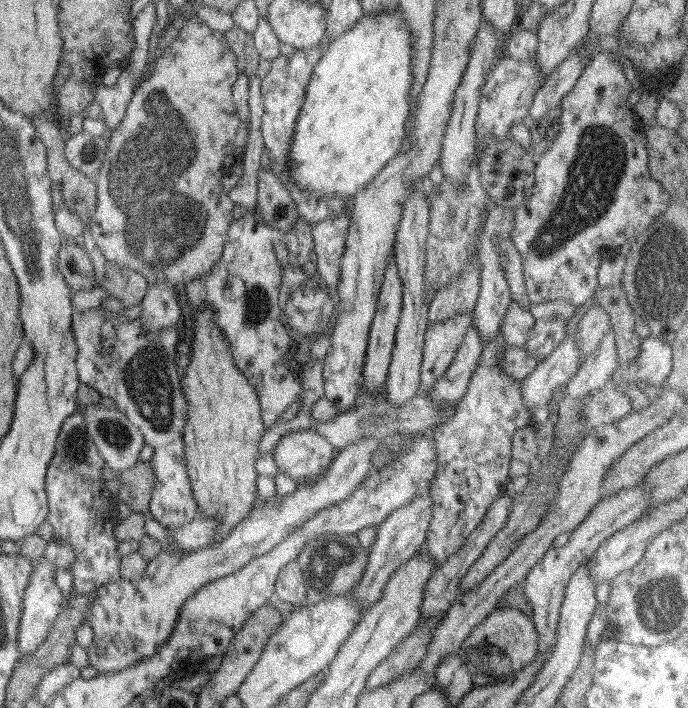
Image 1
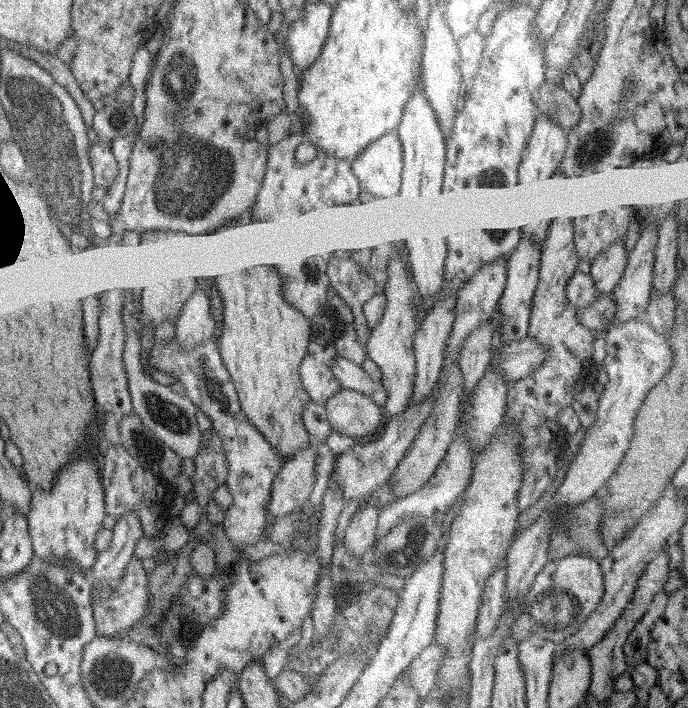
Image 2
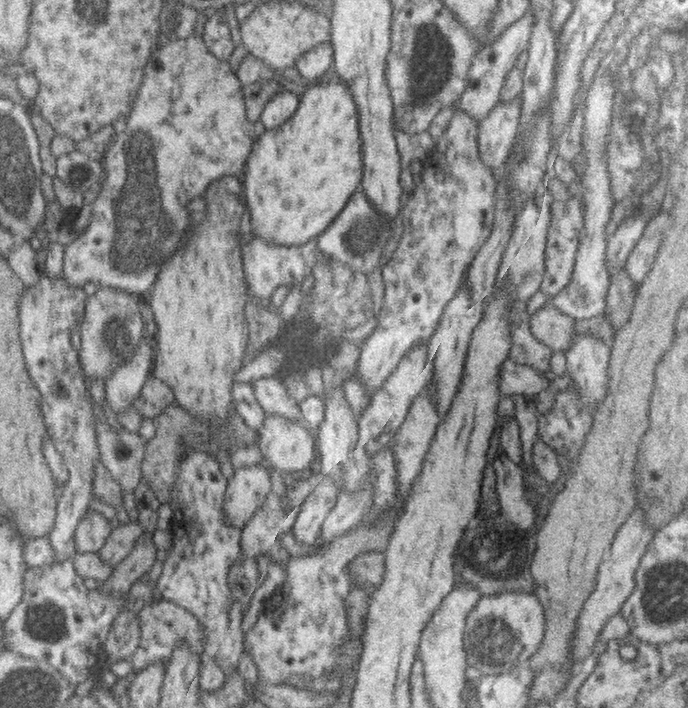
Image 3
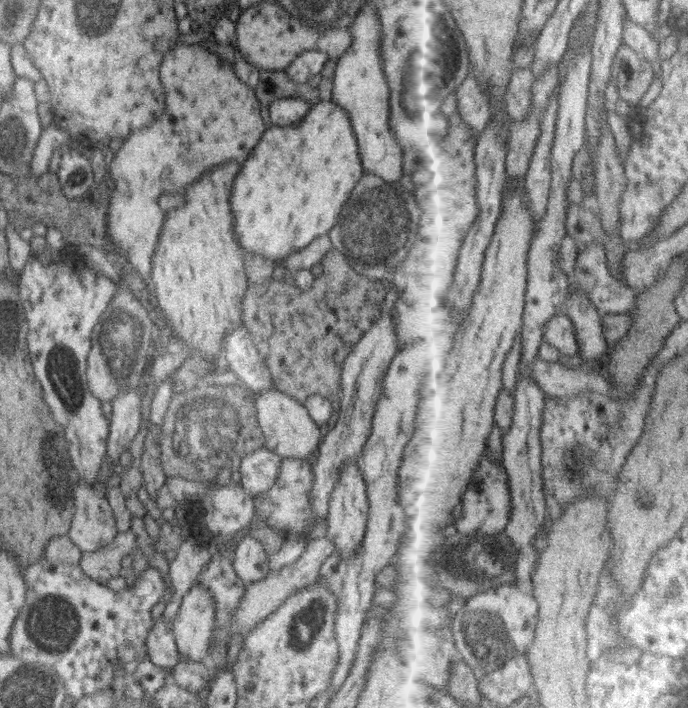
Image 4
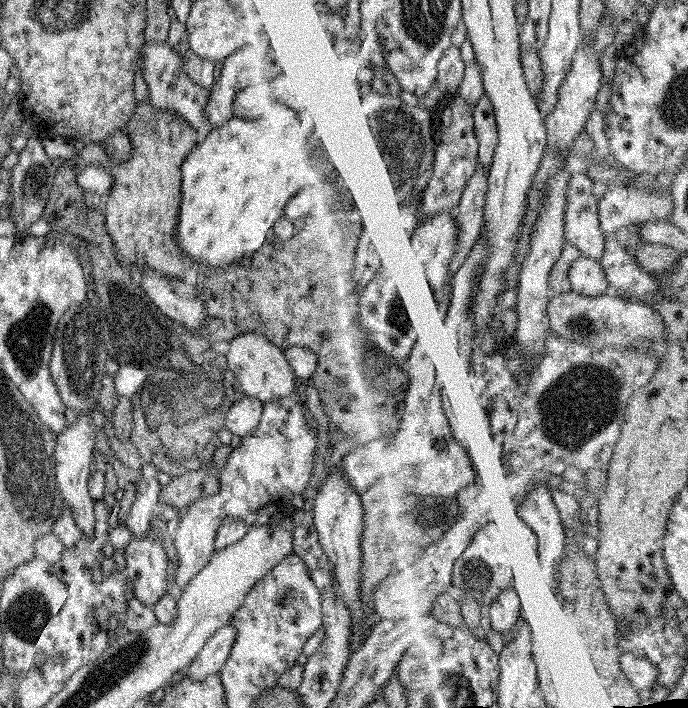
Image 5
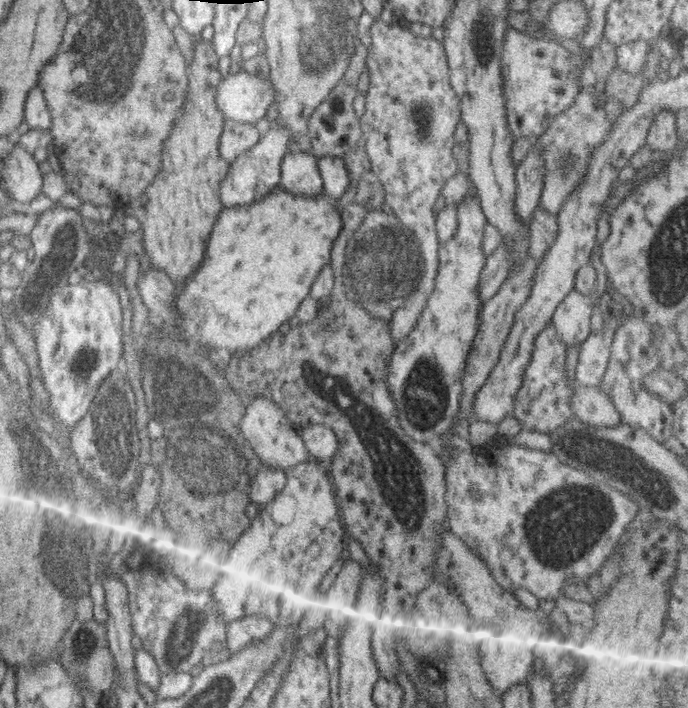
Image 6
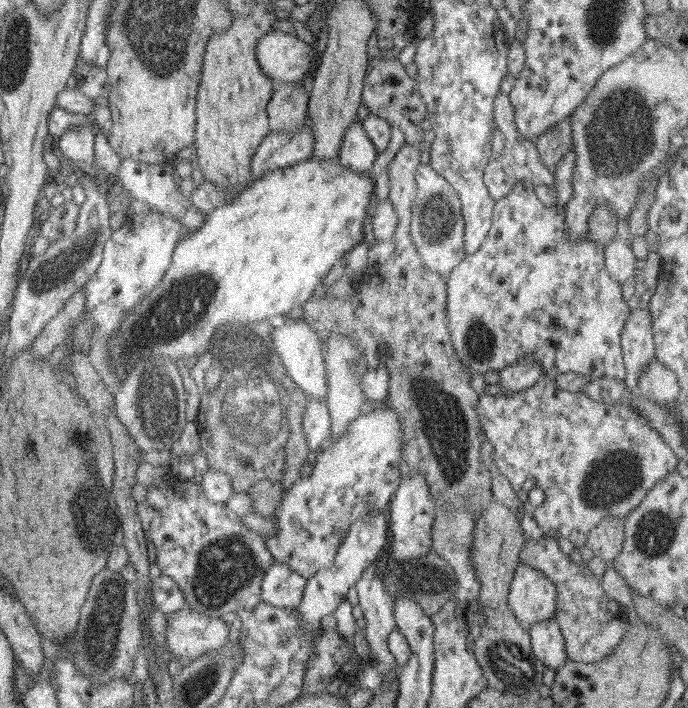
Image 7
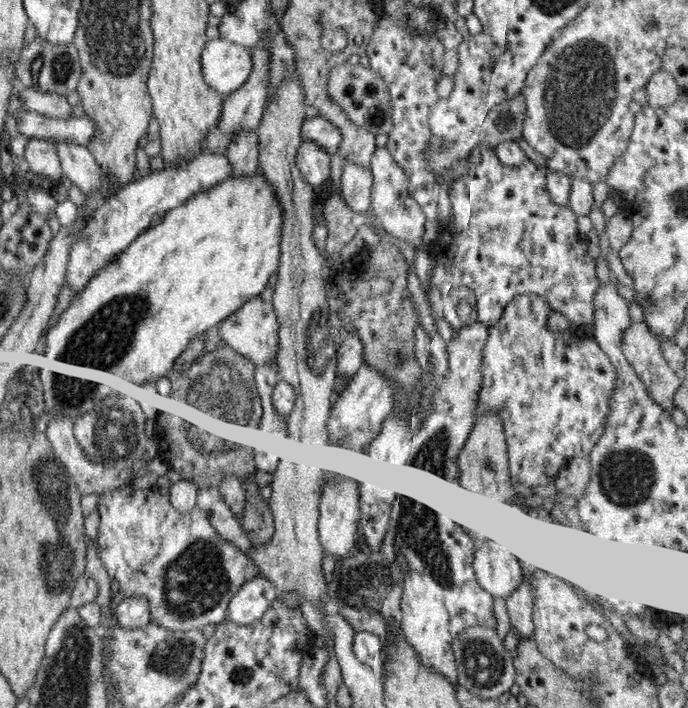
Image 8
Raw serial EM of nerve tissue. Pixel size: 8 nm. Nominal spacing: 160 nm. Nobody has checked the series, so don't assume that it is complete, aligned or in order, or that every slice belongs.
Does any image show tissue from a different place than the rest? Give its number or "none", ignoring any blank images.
none

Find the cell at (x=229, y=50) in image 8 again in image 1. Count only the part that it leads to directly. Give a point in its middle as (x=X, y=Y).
(x=297, y=15)

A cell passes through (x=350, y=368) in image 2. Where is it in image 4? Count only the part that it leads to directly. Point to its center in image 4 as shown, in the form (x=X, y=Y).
(x=243, y=358)

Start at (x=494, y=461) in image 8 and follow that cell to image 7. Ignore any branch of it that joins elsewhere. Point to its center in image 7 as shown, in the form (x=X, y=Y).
(x=505, y=652)

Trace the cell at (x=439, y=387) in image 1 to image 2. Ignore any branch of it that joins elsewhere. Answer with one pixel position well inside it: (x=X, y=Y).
(x=523, y=277)

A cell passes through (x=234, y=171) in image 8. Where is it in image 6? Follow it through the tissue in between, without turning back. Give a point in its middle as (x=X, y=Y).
(x=236, y=138)

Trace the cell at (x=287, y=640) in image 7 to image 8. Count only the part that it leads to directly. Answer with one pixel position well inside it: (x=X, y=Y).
(x=245, y=669)

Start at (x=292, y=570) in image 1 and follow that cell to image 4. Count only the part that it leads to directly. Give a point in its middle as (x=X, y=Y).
(x=363, y=373)

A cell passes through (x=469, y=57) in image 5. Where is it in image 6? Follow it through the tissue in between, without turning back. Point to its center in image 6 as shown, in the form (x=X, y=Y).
(x=425, y=375)

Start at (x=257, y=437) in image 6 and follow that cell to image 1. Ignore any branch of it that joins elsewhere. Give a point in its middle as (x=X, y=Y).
(x=304, y=455)

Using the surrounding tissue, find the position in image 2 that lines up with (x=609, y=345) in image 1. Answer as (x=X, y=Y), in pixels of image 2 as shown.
(x=658, y=297)

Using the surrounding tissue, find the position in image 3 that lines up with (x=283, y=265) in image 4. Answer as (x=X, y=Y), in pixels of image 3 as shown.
(x=278, y=268)

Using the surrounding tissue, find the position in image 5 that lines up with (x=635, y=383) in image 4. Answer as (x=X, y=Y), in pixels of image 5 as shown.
(x=642, y=317)

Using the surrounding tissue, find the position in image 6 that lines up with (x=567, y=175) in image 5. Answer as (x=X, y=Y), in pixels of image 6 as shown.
(x=562, y=299)

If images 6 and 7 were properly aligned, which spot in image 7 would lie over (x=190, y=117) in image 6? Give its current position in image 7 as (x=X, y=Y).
(x=242, y=69)

